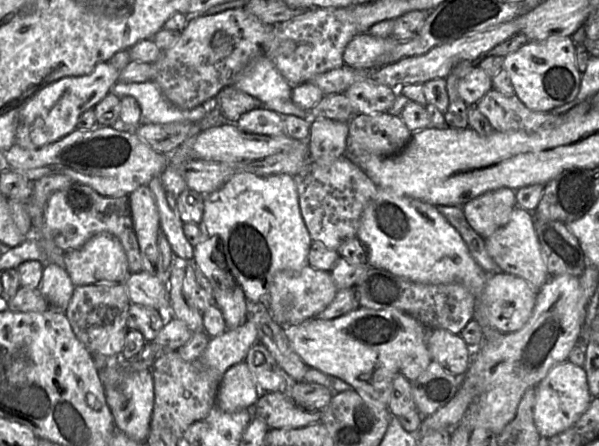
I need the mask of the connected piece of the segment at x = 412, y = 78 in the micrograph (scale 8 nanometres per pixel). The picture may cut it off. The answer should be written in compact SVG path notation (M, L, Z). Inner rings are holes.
M517 16L484 32L435 47L425 54L403 58L397 62L379 67L372 71L368 77L378 84L385 85L396 90L400 86L408 84L424 84L425 82L433 79L446 79L460 62L473 62L477 60L481 55L484 55L498 44L507 41L511 37L520 33L520 31L521 17Z

